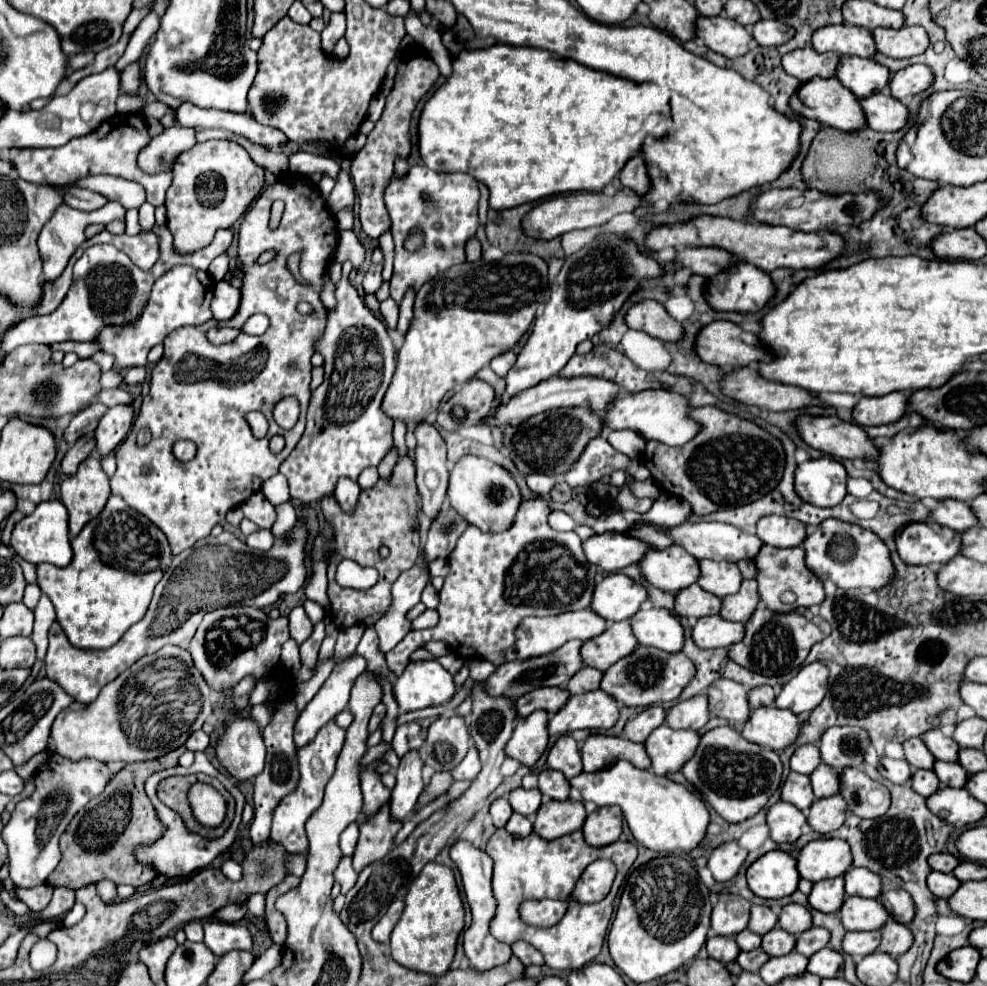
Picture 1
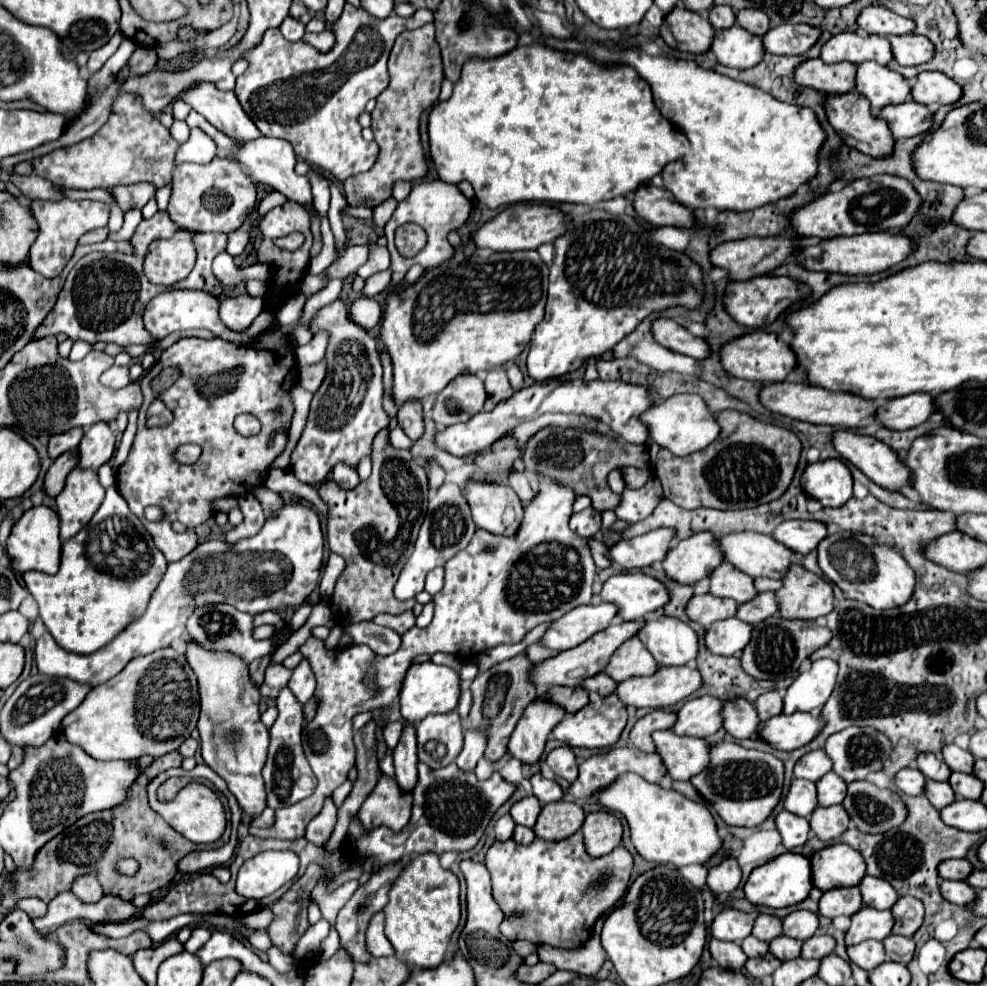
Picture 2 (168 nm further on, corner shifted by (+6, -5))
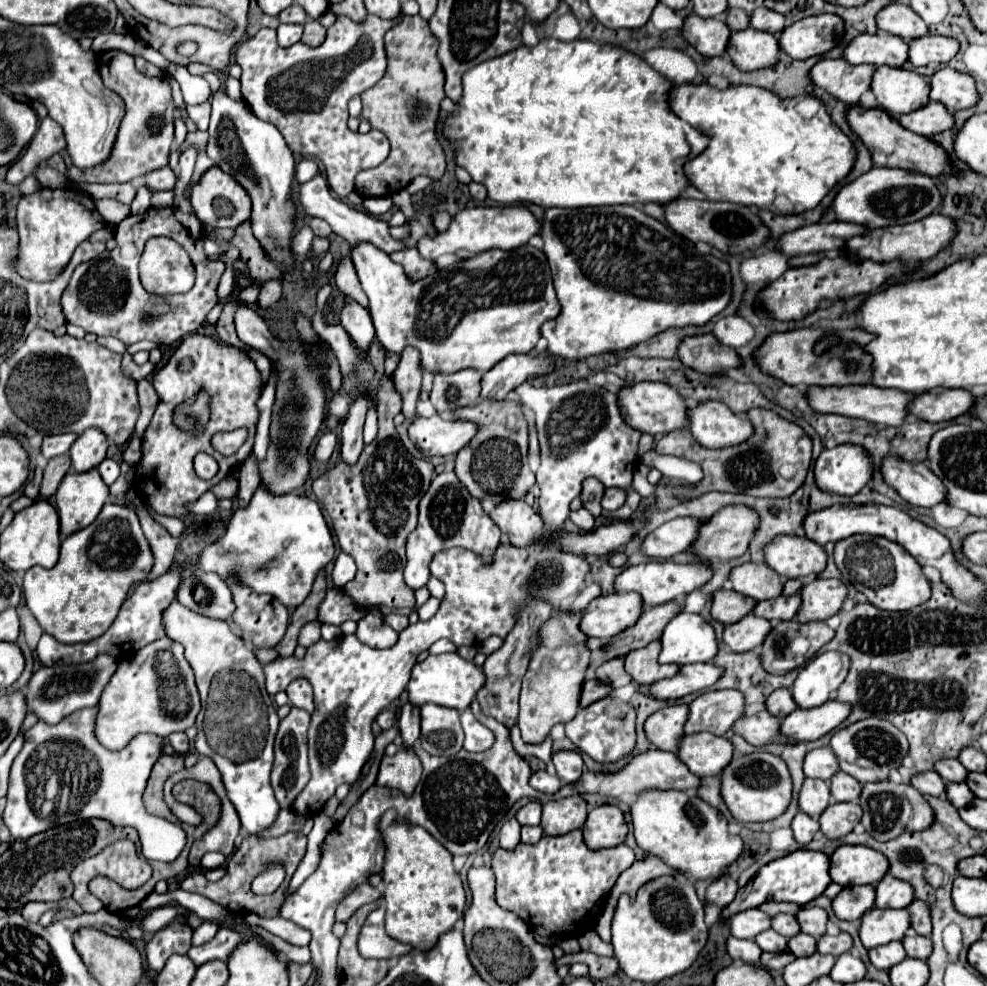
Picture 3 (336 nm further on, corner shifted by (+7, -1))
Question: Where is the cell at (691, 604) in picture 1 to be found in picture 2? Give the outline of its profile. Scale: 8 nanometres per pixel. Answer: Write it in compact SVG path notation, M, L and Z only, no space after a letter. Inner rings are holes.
M702 594L702 596L694 596L688 602L688 616L690 620L702 624L702 626L710 626L718 620L726 620L732 618L738 610L738 602L736 600L724 600L724 598L716 598L712 594Z

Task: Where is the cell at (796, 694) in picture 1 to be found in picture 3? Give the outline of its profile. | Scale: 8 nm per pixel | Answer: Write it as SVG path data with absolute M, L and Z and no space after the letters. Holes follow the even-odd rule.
M823 652L803 666L791 686L793 700L799 708L815 708L825 704L833 690L849 672L849 656L841 652Z

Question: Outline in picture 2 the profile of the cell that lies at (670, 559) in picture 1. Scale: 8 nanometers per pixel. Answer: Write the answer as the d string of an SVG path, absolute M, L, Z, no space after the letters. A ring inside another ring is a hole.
M698 532L680 540L664 558L664 570L680 584L696 584L708 578L724 562L724 552L712 532Z

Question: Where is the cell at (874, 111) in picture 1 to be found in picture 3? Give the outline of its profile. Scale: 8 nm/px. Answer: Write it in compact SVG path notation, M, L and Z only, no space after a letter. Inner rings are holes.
M931 100L931 102L927 102L927 106L911 112L911 114L899 116L899 124L915 134L933 136L937 132L949 130L953 126L953 116L949 114L949 110L943 104Z

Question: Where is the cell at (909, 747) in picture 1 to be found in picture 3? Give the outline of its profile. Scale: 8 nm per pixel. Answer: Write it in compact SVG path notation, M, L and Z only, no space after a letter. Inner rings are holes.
M945 758L935 762L933 770L939 772L945 782L963 782L967 776L967 770L955 758Z

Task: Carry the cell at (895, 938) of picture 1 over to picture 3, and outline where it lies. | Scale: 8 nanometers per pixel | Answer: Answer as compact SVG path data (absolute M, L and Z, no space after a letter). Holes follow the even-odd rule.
M907 934L907 938L903 938L901 944L903 944L909 958L925 960L931 952L931 940L925 936L919 936L919 934Z

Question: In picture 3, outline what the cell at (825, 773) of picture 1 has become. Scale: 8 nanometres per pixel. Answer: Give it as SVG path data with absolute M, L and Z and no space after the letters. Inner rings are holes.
M841 770L829 780L829 788L835 802L855 802L861 794L861 784Z

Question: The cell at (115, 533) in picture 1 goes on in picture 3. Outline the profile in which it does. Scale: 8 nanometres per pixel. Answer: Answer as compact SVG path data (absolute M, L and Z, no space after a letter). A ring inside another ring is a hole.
M105 502L103 510L99 512L97 520L89 524L83 530L73 532L61 542L61 556L55 568L45 570L41 566L33 566L25 572L23 580L23 592L27 600L27 608L37 618L39 626L51 634L61 644L79 644L79 642L91 642L93 638L99 638L105 634L111 626L111 622L117 618L117 612L127 598L129 588L135 582L141 582L149 576L153 568L153 550L139 526L139 518L133 510Z

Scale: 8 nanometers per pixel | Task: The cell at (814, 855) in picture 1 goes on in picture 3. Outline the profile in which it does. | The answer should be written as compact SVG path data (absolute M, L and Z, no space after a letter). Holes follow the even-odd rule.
M839 846L831 854L831 880L841 886L871 884L875 886L887 872L887 858L867 846Z

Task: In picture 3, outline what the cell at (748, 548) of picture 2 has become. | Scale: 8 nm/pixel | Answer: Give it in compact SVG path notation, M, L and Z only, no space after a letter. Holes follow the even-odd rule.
M775 536L763 546L765 564L771 566L781 578L805 578L819 574L825 568L823 546L805 536Z

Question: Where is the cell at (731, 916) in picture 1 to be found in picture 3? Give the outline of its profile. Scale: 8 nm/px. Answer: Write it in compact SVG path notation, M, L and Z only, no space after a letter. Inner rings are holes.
M753 908L753 910L743 910L739 914L733 914L727 922L729 922L729 930L735 938L753 940L759 932L769 928L769 920L771 918L767 914Z

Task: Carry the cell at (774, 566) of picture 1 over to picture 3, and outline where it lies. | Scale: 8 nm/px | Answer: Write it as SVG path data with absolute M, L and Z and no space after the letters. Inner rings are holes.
M813 578L801 590L801 606L797 610L797 622L813 622L825 620L841 610L841 604L847 596L847 586L841 580Z

